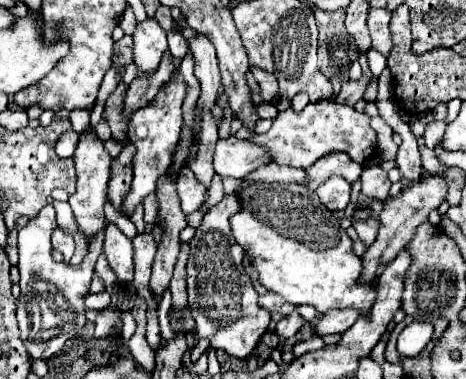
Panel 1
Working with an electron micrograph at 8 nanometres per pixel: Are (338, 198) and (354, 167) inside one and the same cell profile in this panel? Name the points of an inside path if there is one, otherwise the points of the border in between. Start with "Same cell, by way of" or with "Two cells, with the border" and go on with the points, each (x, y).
Two cells, with the border (316, 191), (318, 184), (322, 185), (326, 180), (328, 180), (328, 178), (337, 175), (341, 176), (342, 178), (345, 178), (351, 185)

